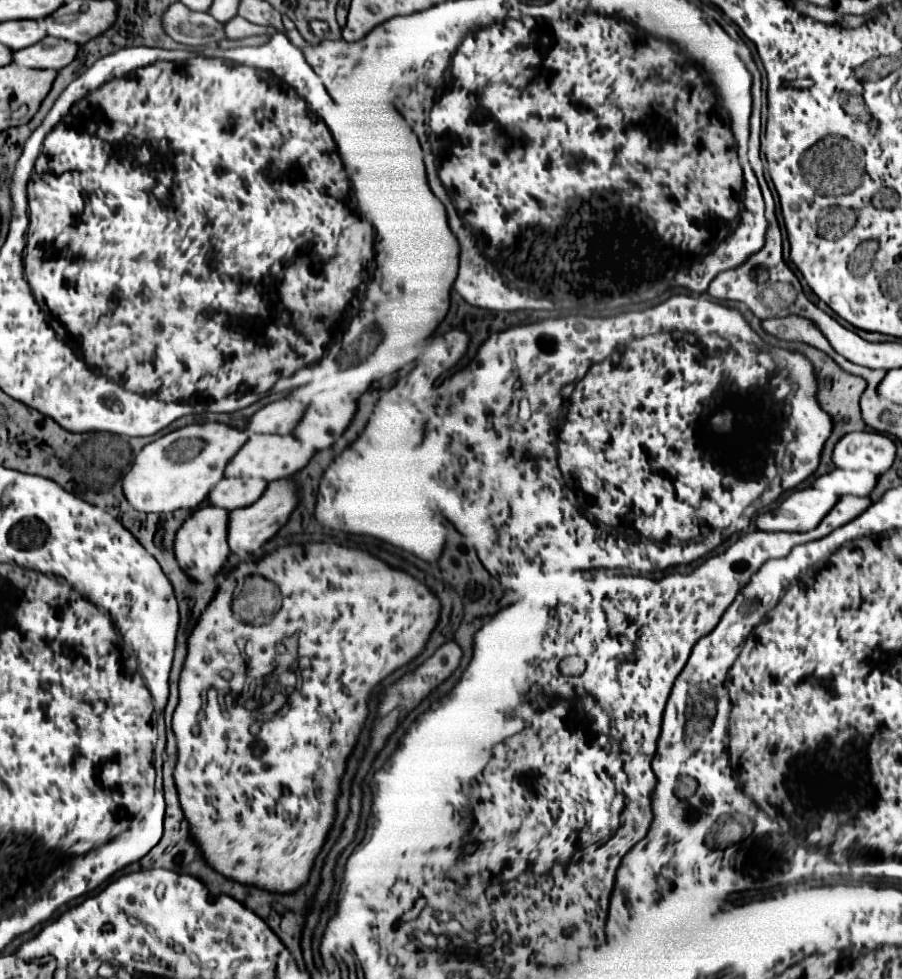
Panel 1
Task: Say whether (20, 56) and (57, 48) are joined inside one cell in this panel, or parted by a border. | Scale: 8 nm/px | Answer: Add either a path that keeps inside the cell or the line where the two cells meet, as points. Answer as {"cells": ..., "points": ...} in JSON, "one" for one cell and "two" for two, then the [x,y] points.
{"cells":"one","points":[[33,53]]}

